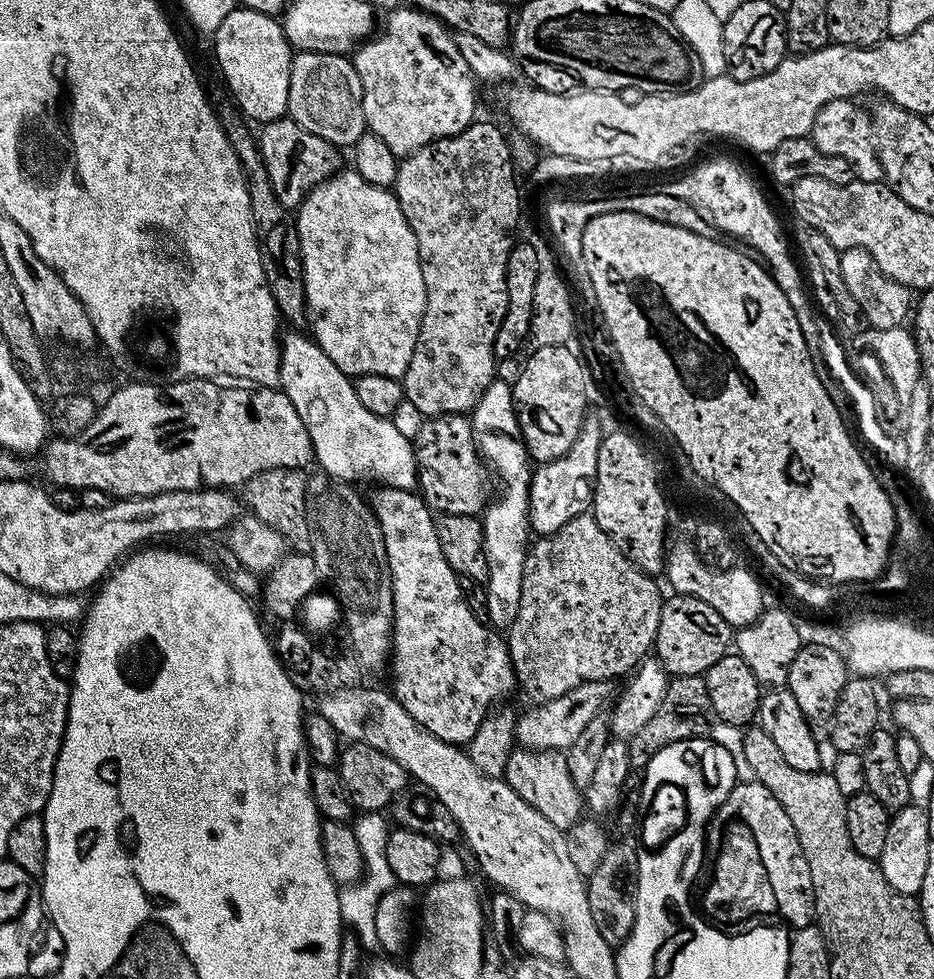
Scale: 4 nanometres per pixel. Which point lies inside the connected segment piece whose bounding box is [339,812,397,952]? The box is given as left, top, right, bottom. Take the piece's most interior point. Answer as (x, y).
(358, 902)

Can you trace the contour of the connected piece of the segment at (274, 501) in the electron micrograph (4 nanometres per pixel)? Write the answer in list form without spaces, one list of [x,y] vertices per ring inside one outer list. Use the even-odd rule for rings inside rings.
[[[299,468],[272,469],[258,473],[243,485],[242,500],[247,511],[257,516],[266,526],[274,526],[297,552],[311,553],[314,548],[314,525],[308,514],[309,477]]]

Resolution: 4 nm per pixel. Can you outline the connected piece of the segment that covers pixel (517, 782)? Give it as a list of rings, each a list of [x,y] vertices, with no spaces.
[[[513,747],[502,779],[547,821],[563,830],[572,828],[585,811],[582,790],[574,786],[573,779],[570,778],[570,769],[566,766],[563,751]]]

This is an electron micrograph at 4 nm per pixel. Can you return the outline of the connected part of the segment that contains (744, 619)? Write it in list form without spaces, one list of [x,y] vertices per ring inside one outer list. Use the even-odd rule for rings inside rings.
[[[684,540],[671,545],[666,552],[666,563],[663,575],[668,576],[668,584],[672,587],[673,593],[682,596],[693,596],[718,610],[722,618],[733,629],[739,630],[750,626],[760,618],[766,607],[764,592],[756,581],[752,572],[747,572],[743,566],[734,568],[711,568],[702,562],[702,558],[696,553],[695,547]]]

